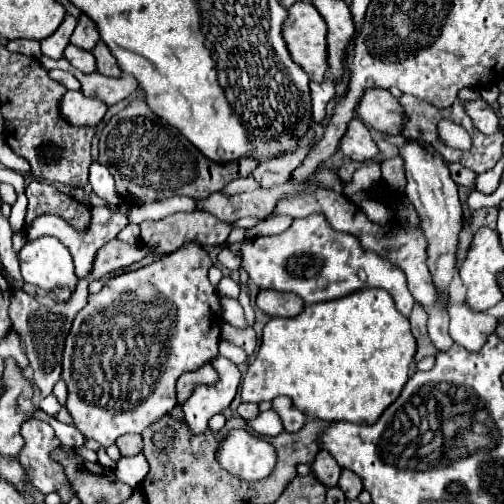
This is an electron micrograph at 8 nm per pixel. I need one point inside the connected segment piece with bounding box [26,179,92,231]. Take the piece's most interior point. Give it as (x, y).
(45, 199)

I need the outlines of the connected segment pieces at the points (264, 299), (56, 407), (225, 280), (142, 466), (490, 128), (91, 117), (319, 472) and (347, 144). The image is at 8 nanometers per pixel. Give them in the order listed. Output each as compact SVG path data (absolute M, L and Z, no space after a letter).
M260 291L256 305L268 313L270 317L296 317L304 309L302 297L294 293L280 293L280 291Z
M48 395L48 397L44 397L42 401L40 401L40 409L44 411L44 413L48 413L48 415L54 415L54 413L58 413L60 411L60 401L54 397L54 395Z
M223 277L218 285L218 290L227 297L237 299L240 293L238 283L234 282L230 277Z
M142 455L120 457L116 463L116 469L114 469L116 479L122 483L128 483L130 487L138 487L146 473L148 473L148 463Z
M482 99L464 101L462 105L464 105L464 111L468 113L468 117L472 119L474 127L480 129L484 135L490 135L500 129L500 119L486 101L482 101Z
M68 91L60 101L60 113L72 125L96 127L102 121L106 109L108 107L102 101L84 97L80 91Z
M320 451L318 457L316 457L314 463L312 463L312 473L314 473L314 477L316 477L322 485L326 485L326 487L336 487L338 477L340 477L340 467L338 467L338 463L330 457L330 453Z
M356 117L350 121L346 135L340 141L340 151L354 161L372 161L378 155L378 147L370 135L370 129Z

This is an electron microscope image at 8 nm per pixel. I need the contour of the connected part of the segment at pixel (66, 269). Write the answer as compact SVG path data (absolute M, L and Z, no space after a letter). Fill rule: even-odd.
M40 237L36 241L28 241L20 249L18 259L26 283L32 283L47 293L52 293L58 287L76 291L78 277L70 251L56 237Z

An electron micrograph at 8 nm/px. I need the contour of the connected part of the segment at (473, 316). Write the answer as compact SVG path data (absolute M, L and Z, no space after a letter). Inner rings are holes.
M450 305L450 337L468 351L480 351L494 333L498 319L488 313L474 313L466 305Z

